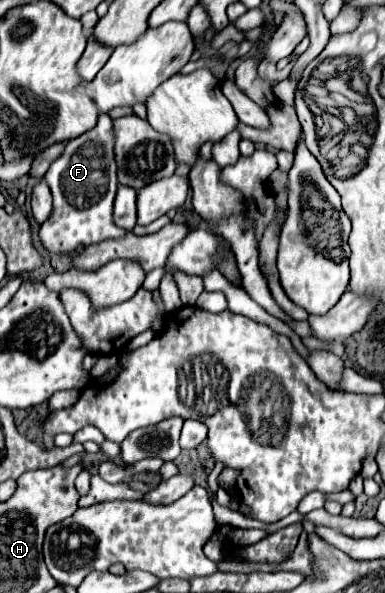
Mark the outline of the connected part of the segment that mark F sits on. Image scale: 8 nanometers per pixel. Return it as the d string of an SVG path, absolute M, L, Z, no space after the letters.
M100 114L98 124L82 136L68 140L64 154L52 162L42 178L52 196L54 208L48 220L40 226L40 238L46 250L56 254L74 254L88 244L96 244L108 238L124 238L128 230L114 226L112 202L116 196L116 162L114 162L114 140L112 120Z

